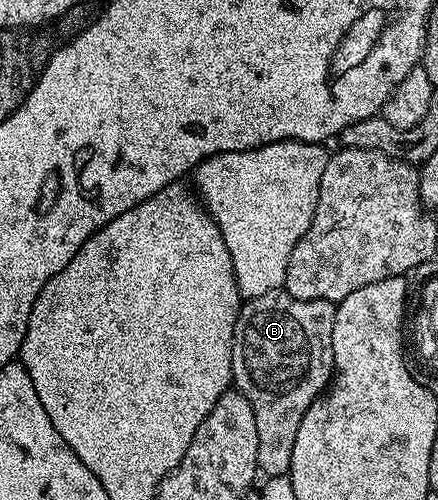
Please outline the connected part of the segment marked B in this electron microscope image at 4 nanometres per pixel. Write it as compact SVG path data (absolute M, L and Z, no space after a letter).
M274 289L265 295L244 300L239 306L239 318L233 331L231 348L231 380L234 388L249 399L257 422L257 463L264 478L285 477L291 472L293 442L297 427L305 419L305 411L328 388L333 377L333 319L336 302L293 299L283 289Z

